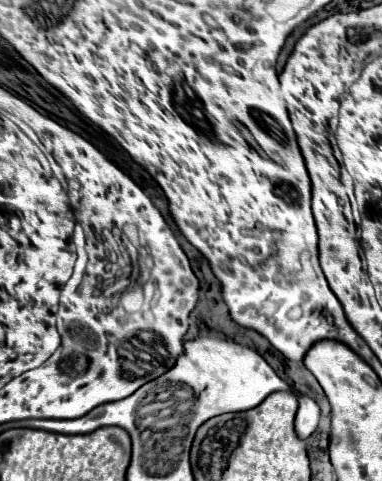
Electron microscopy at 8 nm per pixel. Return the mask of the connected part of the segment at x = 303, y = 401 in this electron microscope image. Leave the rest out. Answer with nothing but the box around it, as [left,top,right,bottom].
[295,396,319,438]

